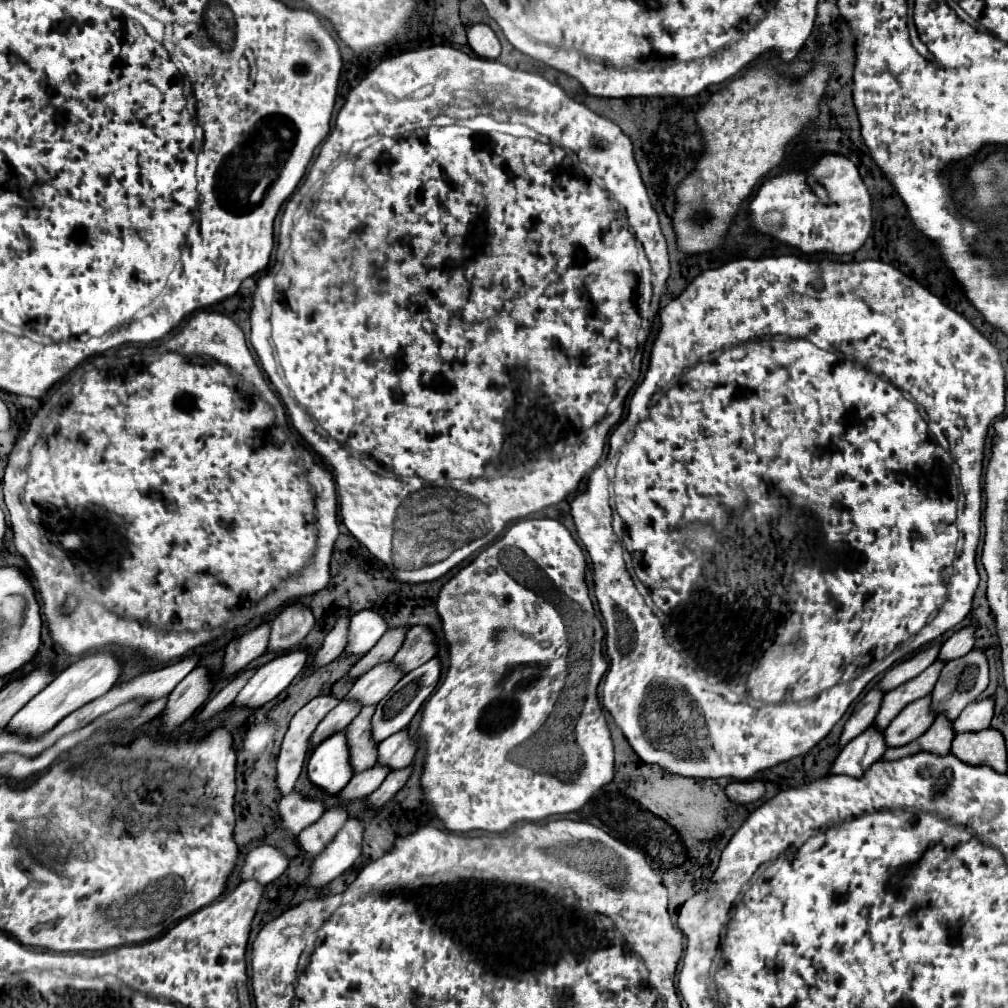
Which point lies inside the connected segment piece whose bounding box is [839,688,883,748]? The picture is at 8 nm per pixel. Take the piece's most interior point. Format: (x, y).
(865, 710)

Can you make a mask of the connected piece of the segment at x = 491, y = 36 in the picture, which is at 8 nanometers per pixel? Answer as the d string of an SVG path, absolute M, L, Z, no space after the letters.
M473 24L467 30L467 38L469 38L469 46L473 48L473 52L481 58L495 60L501 54L499 38L487 24Z

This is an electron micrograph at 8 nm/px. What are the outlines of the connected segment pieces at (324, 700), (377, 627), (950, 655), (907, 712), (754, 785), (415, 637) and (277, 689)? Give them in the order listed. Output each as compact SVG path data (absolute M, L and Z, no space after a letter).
M319 696L307 702L291 720L289 730L285 734L281 754L277 758L277 790L281 796L287 796L293 792L293 786L301 774L309 738L315 732L317 724L325 718L329 710L333 710L339 704L333 696Z
M361 610L351 618L347 646L343 650L345 656L361 656L377 644L377 640L385 634L385 620L373 610Z
M961 628L959 632L955 632L939 650L937 660L941 662L951 662L955 658L961 658L963 654L971 652L975 644L975 628Z
M925 696L923 700L919 700L915 704L909 704L887 726L887 730L883 732L883 736L885 736L885 744L889 748L905 746L905 744L917 740L923 732L929 730L929 726L933 724L933 720L931 720L931 712L927 712L927 700L931 700L931 698Z
M751 780L751 782L731 782L725 788L727 798L733 804L751 804L759 798L763 798L765 794L765 784L759 780Z
M413 626L405 640L403 646L399 648L399 652L393 656L393 664L403 672L411 672L415 668L419 668L421 664L429 662L437 652L437 646L433 644L433 636L431 632L427 632L423 626Z
M301 650L287 652L257 668L257 672L249 678L245 688L235 696L233 706L237 708L261 708L263 704L277 698L293 678L303 670L307 662L307 654Z

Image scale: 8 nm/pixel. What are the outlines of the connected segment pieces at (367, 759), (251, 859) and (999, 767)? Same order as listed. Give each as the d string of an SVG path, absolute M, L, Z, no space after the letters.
M375 706L363 708L347 726L347 746L353 774L375 766L377 746L371 744L371 712L375 712Z
M259 846L251 850L245 858L245 864L237 870L241 880L255 880L259 884L269 884L287 870L289 860L271 846Z
M993 728L975 734L955 736L951 744L951 754L971 766L989 766L999 774L1007 770L1005 740Z

